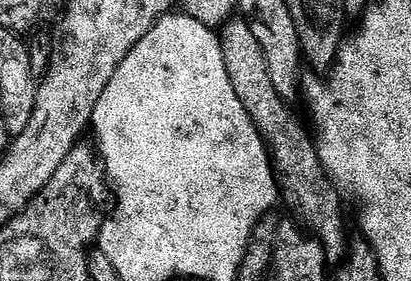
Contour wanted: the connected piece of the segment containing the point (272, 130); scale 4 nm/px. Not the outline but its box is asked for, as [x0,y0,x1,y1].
[220,16,348,263]

